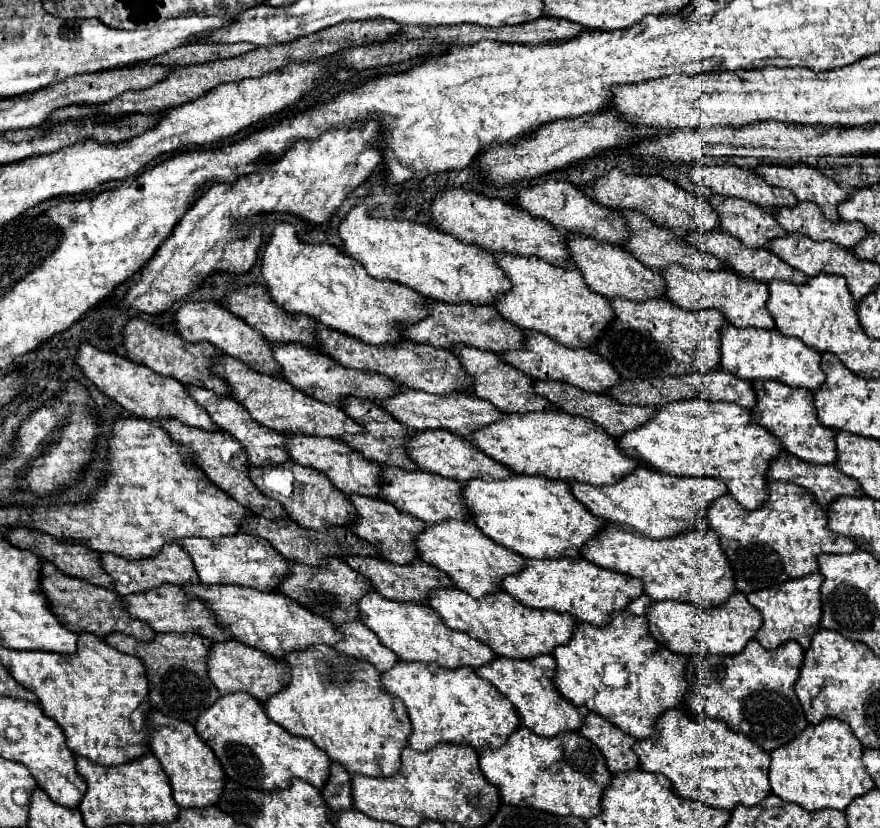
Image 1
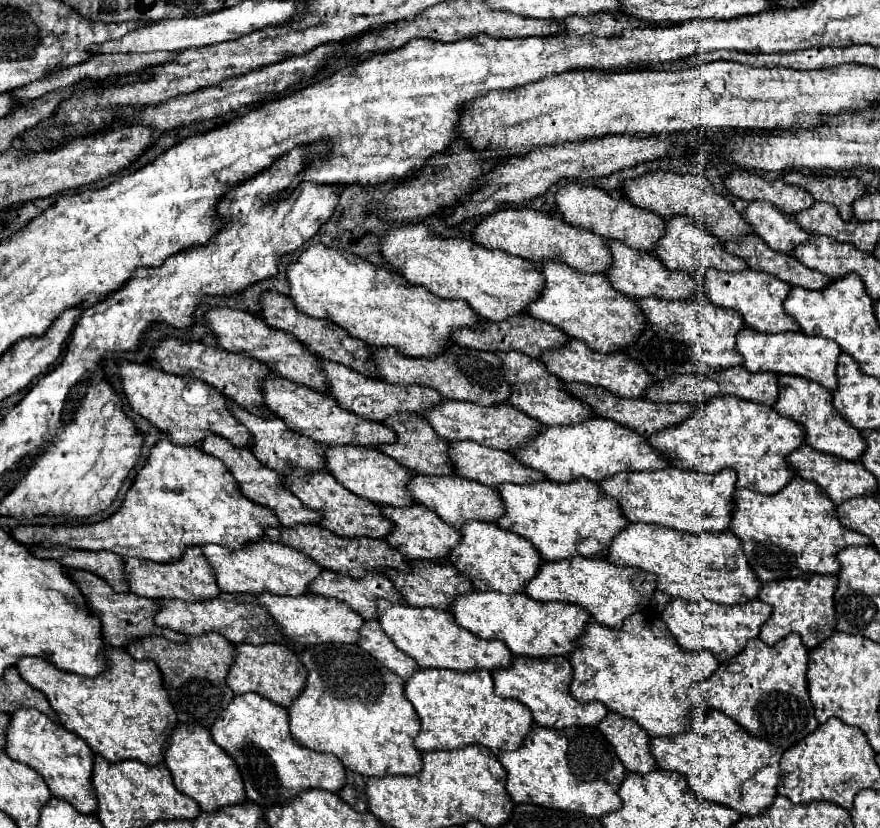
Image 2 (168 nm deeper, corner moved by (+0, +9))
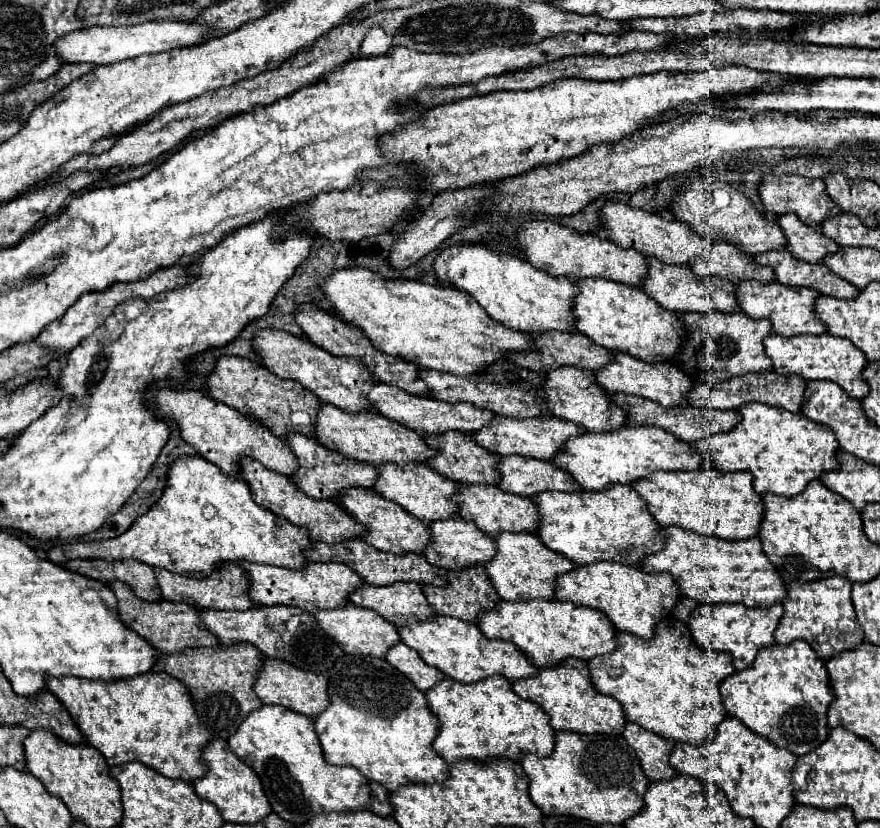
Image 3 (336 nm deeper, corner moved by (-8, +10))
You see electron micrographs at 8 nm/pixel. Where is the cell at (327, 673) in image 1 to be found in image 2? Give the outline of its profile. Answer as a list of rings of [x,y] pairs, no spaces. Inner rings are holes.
[[[322,644],[322,646],[310,646],[302,654],[298,654],[298,656],[300,656],[300,662],[310,672],[308,682],[306,682],[306,688],[302,690],[302,694],[294,700],[294,704],[288,710],[288,714],[290,714],[290,732],[292,732],[292,736],[298,742],[302,742],[304,746],[308,746],[310,750],[316,750],[316,752],[334,754],[344,764],[344,768],[348,768],[352,772],[358,772],[358,774],[362,774],[366,778],[370,778],[370,776],[376,776],[376,778],[382,778],[382,776],[414,776],[414,774],[418,774],[422,770],[422,754],[414,746],[414,738],[420,732],[420,718],[418,718],[416,710],[412,708],[412,704],[404,696],[404,684],[402,684],[404,680],[402,678],[398,678],[394,672],[390,672],[386,666],[382,666],[376,658],[372,658],[368,652],[364,652],[360,646],[354,646],[354,644]]]

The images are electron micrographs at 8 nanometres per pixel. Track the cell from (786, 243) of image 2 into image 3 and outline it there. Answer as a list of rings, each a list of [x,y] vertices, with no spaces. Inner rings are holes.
[[[786,213],[778,217],[778,225],[786,237],[786,249],[806,263],[818,263],[824,255],[838,251],[838,245],[822,235],[818,227],[810,227],[794,213]]]

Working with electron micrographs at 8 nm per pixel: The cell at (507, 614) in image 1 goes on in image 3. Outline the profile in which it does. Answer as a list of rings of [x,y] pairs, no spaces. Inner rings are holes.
[[[554,599],[500,601],[494,609],[486,609],[486,613],[482,613],[478,627],[486,637],[506,635],[504,641],[512,641],[536,667],[556,665],[568,657],[588,661],[596,655],[606,655],[616,647],[616,629],[602,611]]]

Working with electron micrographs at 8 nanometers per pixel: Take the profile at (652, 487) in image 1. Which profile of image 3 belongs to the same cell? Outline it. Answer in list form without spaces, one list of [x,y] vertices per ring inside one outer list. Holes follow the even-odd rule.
[[[718,469],[696,471],[654,471],[652,475],[630,483],[646,501],[650,515],[660,527],[680,525],[700,535],[714,535],[720,539],[750,539],[758,535],[762,521],[762,497],[754,493],[752,477],[746,471],[718,473]]]

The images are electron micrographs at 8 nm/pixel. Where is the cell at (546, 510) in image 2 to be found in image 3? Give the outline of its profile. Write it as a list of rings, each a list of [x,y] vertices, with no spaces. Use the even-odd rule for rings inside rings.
[[[612,485],[604,491],[574,491],[574,493],[562,493],[562,491],[544,491],[530,497],[538,509],[538,527],[536,535],[542,539],[542,543],[570,559],[574,565],[588,565],[594,561],[616,561],[630,567],[640,567],[642,559],[648,553],[658,551],[664,545],[662,527],[654,521],[654,517],[648,513],[646,501],[630,487],[630,485]]]

